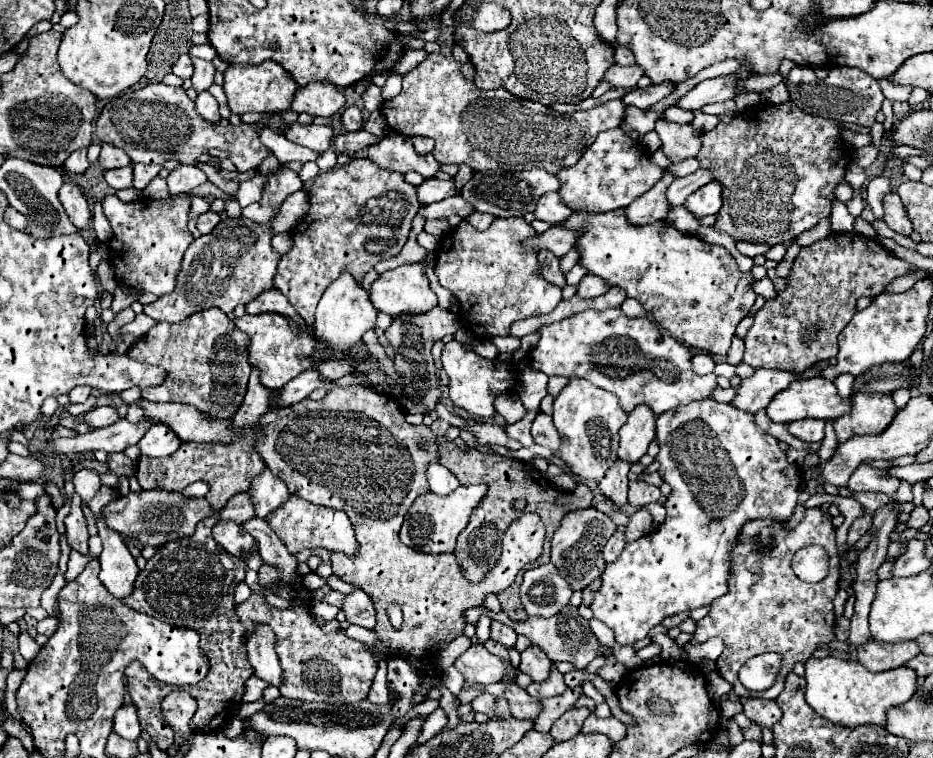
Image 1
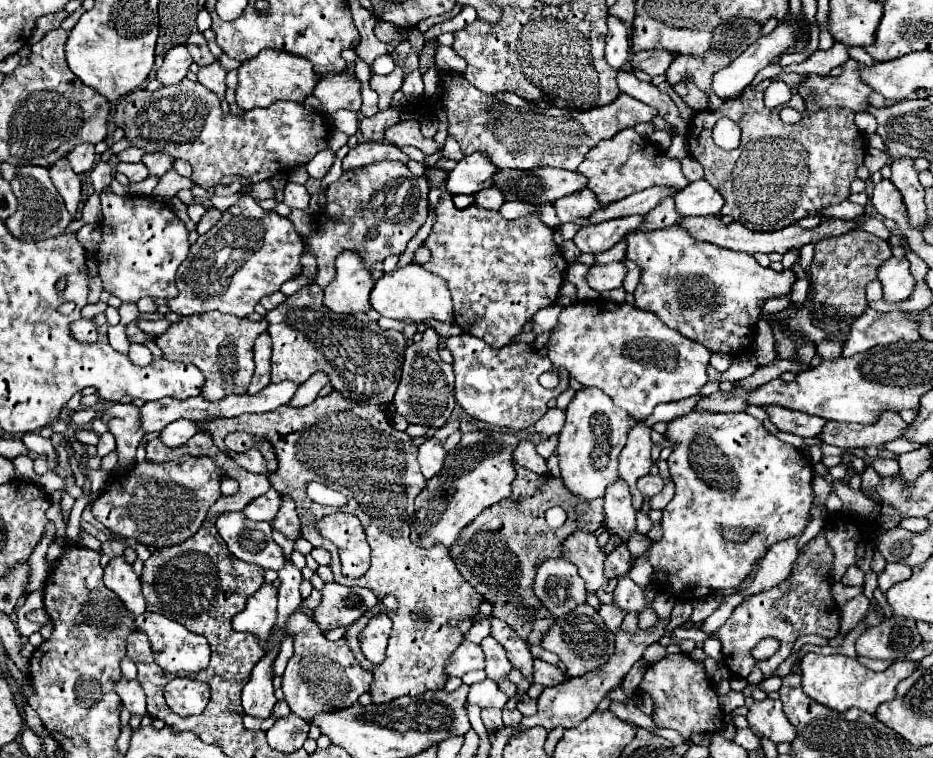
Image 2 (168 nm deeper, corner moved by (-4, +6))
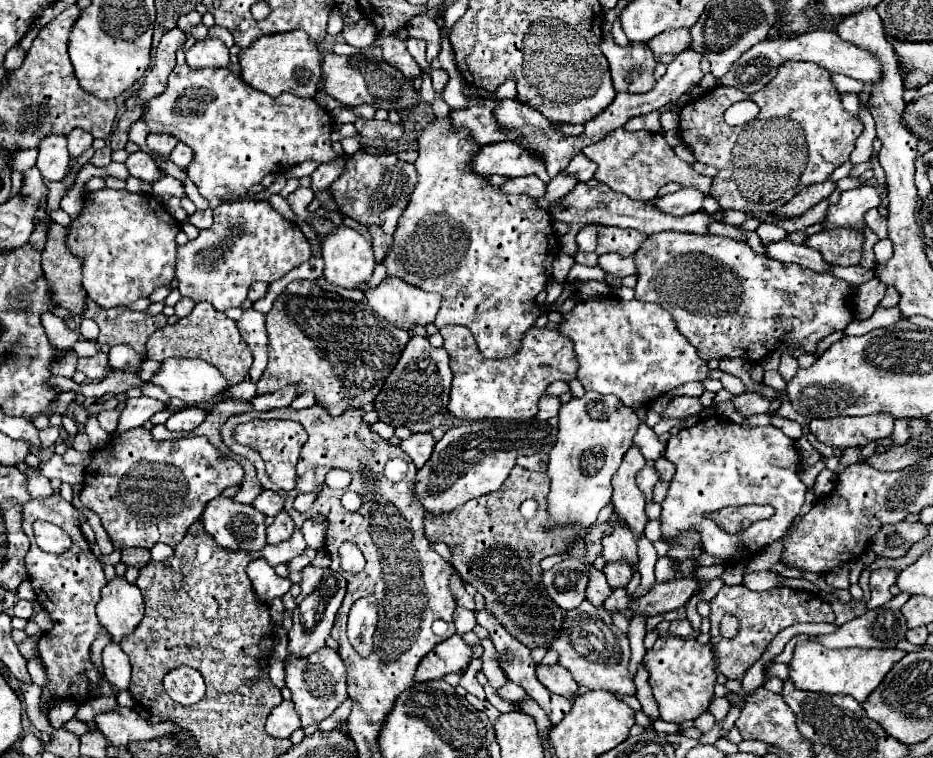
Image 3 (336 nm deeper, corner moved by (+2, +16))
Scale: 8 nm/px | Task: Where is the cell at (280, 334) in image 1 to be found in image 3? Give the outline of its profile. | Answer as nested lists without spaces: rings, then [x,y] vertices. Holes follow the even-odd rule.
[[[294,280],[284,288],[284,292],[274,300],[272,310],[266,314],[266,330],[268,366],[256,384],[256,394],[272,394],[288,384],[302,384],[302,394],[308,390],[314,392],[316,404],[326,408],[330,416],[340,416],[348,408],[370,404],[410,340],[408,332],[384,322],[366,302],[354,302],[336,292],[324,292],[310,280]]]

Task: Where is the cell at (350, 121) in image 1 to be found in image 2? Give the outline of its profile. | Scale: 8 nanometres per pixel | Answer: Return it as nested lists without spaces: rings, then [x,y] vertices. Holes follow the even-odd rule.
[[[388,108],[388,110],[380,110],[378,114],[370,116],[370,118],[362,118],[360,120],[360,132],[366,140],[382,140],[384,130],[388,126],[394,126],[400,120],[400,110],[396,108]]]

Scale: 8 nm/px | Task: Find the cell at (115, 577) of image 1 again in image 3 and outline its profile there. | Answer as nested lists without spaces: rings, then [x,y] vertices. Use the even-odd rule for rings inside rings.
[[[114,578],[100,592],[96,616],[114,642],[132,634],[144,616],[144,600],[136,584],[128,584],[124,578]]]

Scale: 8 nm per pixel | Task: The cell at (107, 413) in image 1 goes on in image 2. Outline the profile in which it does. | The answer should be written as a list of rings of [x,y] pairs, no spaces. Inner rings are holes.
[[[120,404],[106,408],[100,416],[108,424],[108,430],[116,438],[116,452],[118,452],[118,464],[112,474],[128,474],[132,466],[136,466],[136,448],[142,440],[142,430],[138,430],[138,408],[134,404]]]

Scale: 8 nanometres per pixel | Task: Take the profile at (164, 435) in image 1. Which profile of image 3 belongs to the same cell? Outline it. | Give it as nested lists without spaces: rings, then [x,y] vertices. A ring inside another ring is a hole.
[[[188,406],[180,412],[176,412],[174,416],[168,418],[166,422],[166,428],[168,430],[174,430],[174,432],[192,432],[196,426],[200,426],[206,418],[206,410],[204,408],[198,408],[198,406]]]

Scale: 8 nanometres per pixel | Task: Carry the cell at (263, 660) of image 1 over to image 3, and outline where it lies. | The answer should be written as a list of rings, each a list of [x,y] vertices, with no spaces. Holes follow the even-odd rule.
[[[252,560],[246,566],[246,574],[252,580],[252,586],[260,600],[270,602],[282,594],[286,594],[292,586],[288,578],[280,578],[274,568],[266,560]]]

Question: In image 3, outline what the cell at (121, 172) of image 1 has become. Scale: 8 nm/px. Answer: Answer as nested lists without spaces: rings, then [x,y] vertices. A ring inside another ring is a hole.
[[[142,150],[130,154],[128,160],[126,160],[126,166],[128,166],[128,170],[130,170],[130,174],[132,174],[134,178],[140,178],[140,180],[146,180],[146,182],[156,182],[156,180],[162,178],[160,168],[158,168],[158,166],[154,164],[154,160],[152,160],[146,152],[142,152]]]

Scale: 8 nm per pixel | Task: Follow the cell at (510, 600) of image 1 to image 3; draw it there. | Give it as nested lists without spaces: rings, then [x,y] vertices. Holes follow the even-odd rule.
[[[514,466],[500,490],[472,498],[452,512],[424,516],[426,538],[430,542],[448,544],[452,550],[452,566],[462,580],[470,582],[484,596],[486,610],[500,620],[510,636],[530,650],[536,646],[550,648],[552,640],[560,636],[566,618],[564,610],[554,604],[542,584],[540,560],[552,554],[564,554],[578,534],[578,528],[544,530],[548,522],[548,488],[546,472],[530,472],[522,466]],[[528,498],[538,502],[538,512],[532,520],[520,514],[520,504]]]

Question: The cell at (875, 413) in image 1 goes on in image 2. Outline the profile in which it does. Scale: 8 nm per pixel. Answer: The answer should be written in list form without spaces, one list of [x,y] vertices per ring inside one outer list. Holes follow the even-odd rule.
[[[884,410],[878,422],[868,426],[828,422],[820,438],[826,444],[838,446],[838,448],[868,448],[868,446],[880,446],[884,442],[896,440],[904,428],[906,428],[906,422],[898,416],[898,412]]]

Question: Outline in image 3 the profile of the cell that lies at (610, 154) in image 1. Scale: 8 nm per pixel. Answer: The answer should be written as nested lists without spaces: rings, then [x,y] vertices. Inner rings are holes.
[[[624,128],[612,130],[608,136],[604,136],[600,142],[594,142],[582,150],[590,160],[598,164],[598,170],[594,178],[602,184],[608,184],[614,192],[626,194],[632,200],[654,200],[658,190],[668,182],[678,182],[682,186],[696,188],[704,194],[710,194],[712,190],[712,178],[698,174],[692,170],[690,164],[680,160],[674,150],[666,144],[662,134],[652,132],[626,132]]]

